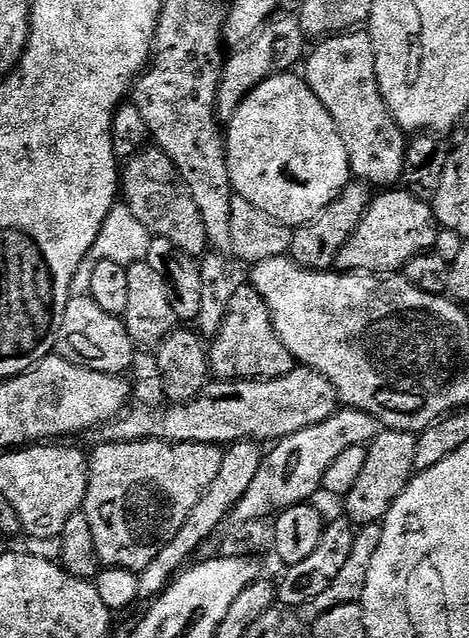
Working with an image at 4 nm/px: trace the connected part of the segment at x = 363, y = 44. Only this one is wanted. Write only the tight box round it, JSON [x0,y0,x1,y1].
[303,30,406,190]

